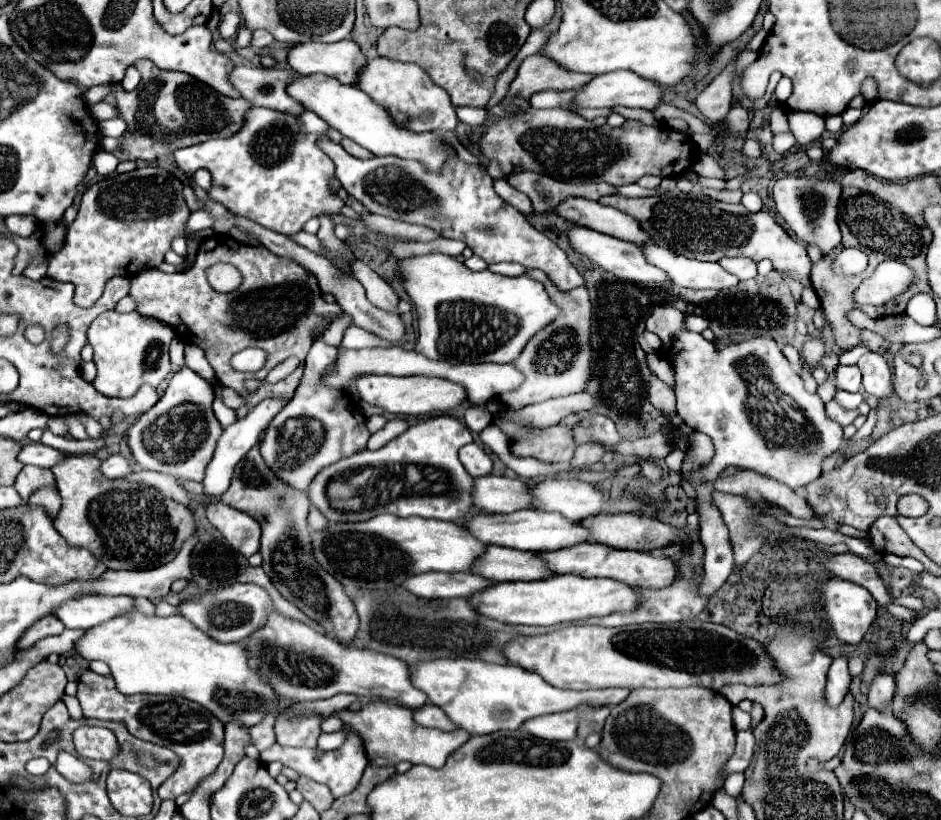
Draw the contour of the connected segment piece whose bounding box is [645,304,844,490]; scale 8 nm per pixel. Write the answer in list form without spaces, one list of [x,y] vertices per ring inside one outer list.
[[[658,304],[658,306],[654,306],[650,314],[645,319],[645,329],[650,332],[654,332],[654,334],[658,334],[658,336],[660,336],[660,340],[662,340],[662,342],[666,342],[666,344],[668,344],[668,338],[670,338],[670,348],[674,350],[674,354],[672,354],[672,362],[674,362],[674,368],[676,368],[678,416],[680,416],[680,418],[682,418],[682,420],[684,420],[692,430],[696,430],[696,432],[704,432],[706,436],[710,436],[710,438],[712,438],[712,442],[714,442],[714,450],[716,450],[716,452],[714,452],[714,458],[710,460],[710,464],[708,464],[708,466],[704,466],[704,468],[702,468],[702,470],[698,470],[698,472],[690,472],[688,476],[682,476],[682,478],[688,478],[688,480],[700,478],[700,480],[708,480],[708,482],[712,482],[712,484],[714,484],[714,482],[720,478],[722,470],[724,470],[724,468],[728,468],[728,466],[754,470],[754,472],[758,472],[758,474],[762,474],[762,476],[768,476],[768,478],[774,478],[774,480],[778,480],[778,482],[786,484],[790,490],[804,488],[804,486],[806,486],[806,484],[810,484],[812,480],[820,478],[824,460],[826,460],[826,458],[830,458],[834,452],[838,452],[838,448],[840,448],[840,444],[842,444],[842,440],[844,440],[844,436],[842,436],[842,426],[840,426],[840,424],[836,424],[836,422],[832,422],[832,420],[826,416],[824,404],[822,404],[822,400],[818,398],[818,394],[810,394],[810,392],[806,392],[806,388],[804,388],[804,384],[802,384],[802,378],[796,374],[796,370],[794,370],[794,368],[792,368],[792,364],[784,358],[784,354],[780,352],[778,344],[776,344],[772,338],[752,338],[752,340],[744,340],[744,342],[740,342],[740,344],[730,344],[730,346],[726,346],[726,348],[722,348],[722,350],[718,352],[718,350],[714,348],[714,344],[712,344],[712,342],[704,340],[704,336],[702,336],[702,334],[696,334],[696,332],[686,330],[686,326],[684,326],[684,314],[682,314],[678,308],[668,306],[668,304]]]

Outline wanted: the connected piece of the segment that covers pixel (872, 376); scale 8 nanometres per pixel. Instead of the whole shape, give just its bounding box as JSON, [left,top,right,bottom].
[858,352,892,398]

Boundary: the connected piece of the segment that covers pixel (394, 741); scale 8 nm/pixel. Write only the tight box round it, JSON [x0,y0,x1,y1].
[336,700,470,768]

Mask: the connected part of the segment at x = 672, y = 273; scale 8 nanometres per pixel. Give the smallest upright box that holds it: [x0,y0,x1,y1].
[642,244,740,290]

